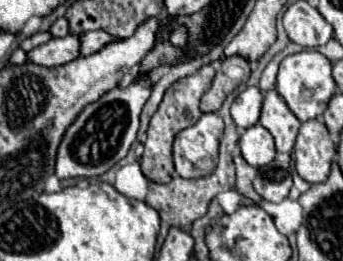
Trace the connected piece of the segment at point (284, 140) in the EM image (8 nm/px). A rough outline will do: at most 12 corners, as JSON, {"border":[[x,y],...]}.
{"border":[[265,94],[259,124],[277,152],[293,150],[301,122],[277,94]]}

